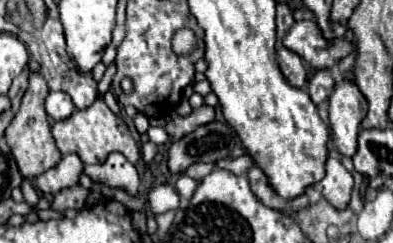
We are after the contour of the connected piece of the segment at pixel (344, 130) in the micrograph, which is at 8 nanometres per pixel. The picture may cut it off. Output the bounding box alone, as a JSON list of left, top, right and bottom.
[329,80,367,156]

